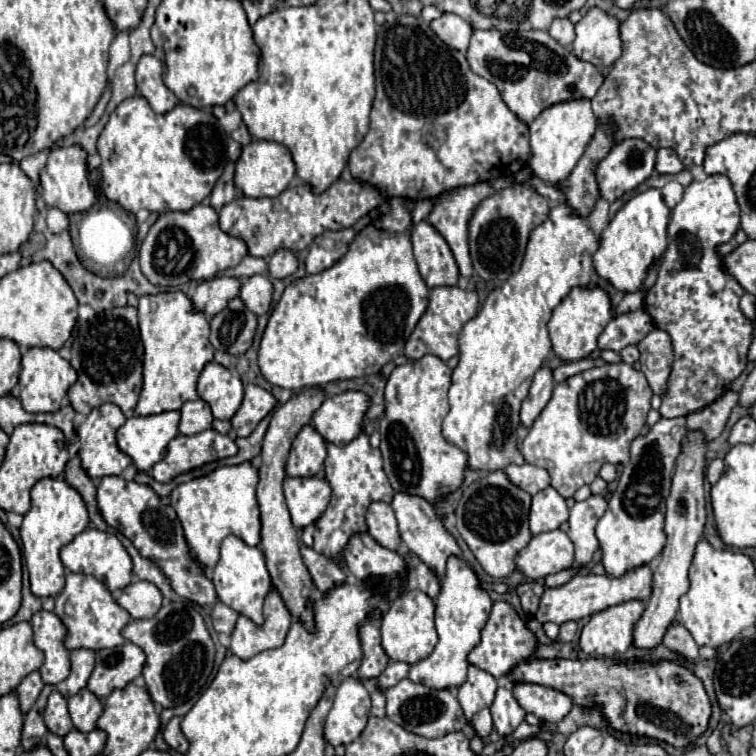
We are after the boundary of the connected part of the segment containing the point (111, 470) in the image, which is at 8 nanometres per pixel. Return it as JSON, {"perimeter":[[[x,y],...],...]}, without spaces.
{"perimeter":[[[105,403],[103,407],[97,407],[93,409],[85,423],[81,427],[77,427],[77,435],[81,439],[81,449],[79,449],[79,459],[81,459],[81,467],[85,469],[85,473],[91,477],[91,479],[101,479],[101,477],[107,477],[107,475],[121,475],[125,471],[127,465],[131,465],[131,457],[125,455],[119,445],[117,445],[117,439],[115,439],[115,433],[117,429],[125,423],[125,415],[123,411],[113,405],[113,403]]]}

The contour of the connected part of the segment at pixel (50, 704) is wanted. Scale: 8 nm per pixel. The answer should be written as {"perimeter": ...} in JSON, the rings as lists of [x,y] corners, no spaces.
{"perimeter":[[[57,689],[51,691],[43,717],[45,717],[47,729],[51,733],[55,733],[55,735],[65,737],[73,729],[71,717],[69,717],[69,709],[67,709],[67,699]]]}

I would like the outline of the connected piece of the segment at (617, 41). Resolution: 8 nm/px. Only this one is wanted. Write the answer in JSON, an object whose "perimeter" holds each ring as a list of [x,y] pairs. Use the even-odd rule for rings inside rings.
{"perimeter":[[[591,7],[583,17],[581,21],[575,25],[575,41],[573,41],[573,53],[583,59],[583,61],[589,61],[597,67],[609,67],[615,63],[615,59],[619,59],[621,55],[621,37],[619,37],[619,19],[605,13],[603,9],[599,7]]]}

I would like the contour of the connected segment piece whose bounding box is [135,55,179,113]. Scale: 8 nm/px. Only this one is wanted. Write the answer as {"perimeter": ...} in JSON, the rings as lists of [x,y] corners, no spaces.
{"perimeter":[[[143,55],[137,63],[135,81],[139,93],[149,101],[155,113],[171,111],[179,99],[163,83],[163,65],[155,55]]]}

